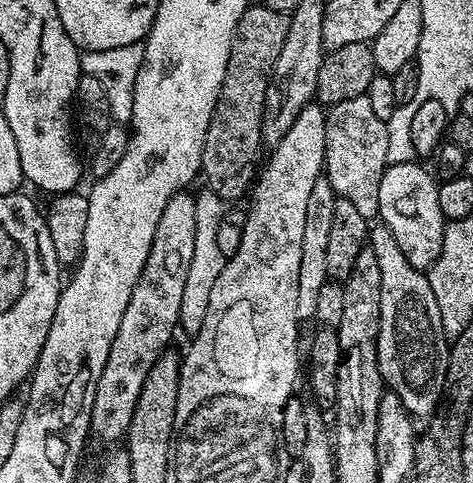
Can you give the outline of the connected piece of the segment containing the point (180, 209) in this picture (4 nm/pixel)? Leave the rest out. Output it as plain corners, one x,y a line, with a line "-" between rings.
180,192
165,204
165,212
161,212
161,220
157,220
157,232
153,232
153,244
149,244
149,256
145,260
145,268
141,268
141,276
137,276
137,284
133,284
133,296
125,308
125,316
121,316
121,324
117,327
117,336
113,336
113,348
109,348
109,360
105,360
105,372
101,372
101,380
97,380
97,396
91,413
91,434
103,442
115,442
124,437
133,420
133,410
137,408
137,398
141,396
141,388
149,370
172,345
171,333
176,333
181,312
181,296
185,292
185,280
189,277
189,263
193,261
193,240
201,236
199,230
199,206
191,192

